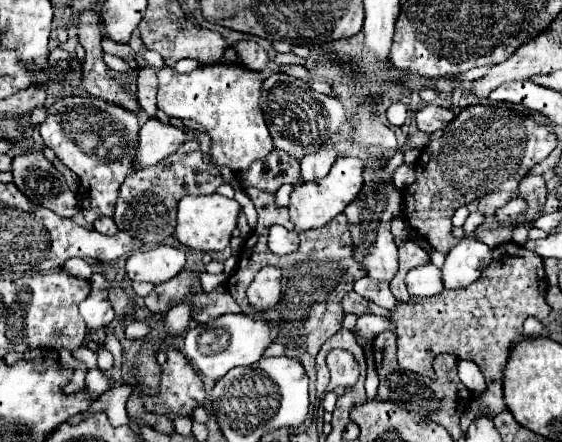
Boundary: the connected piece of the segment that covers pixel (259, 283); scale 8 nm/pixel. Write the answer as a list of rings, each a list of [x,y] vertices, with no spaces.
[[[265,266],[253,278],[247,298],[257,312],[267,312],[279,302],[281,296],[281,270],[275,266]]]

